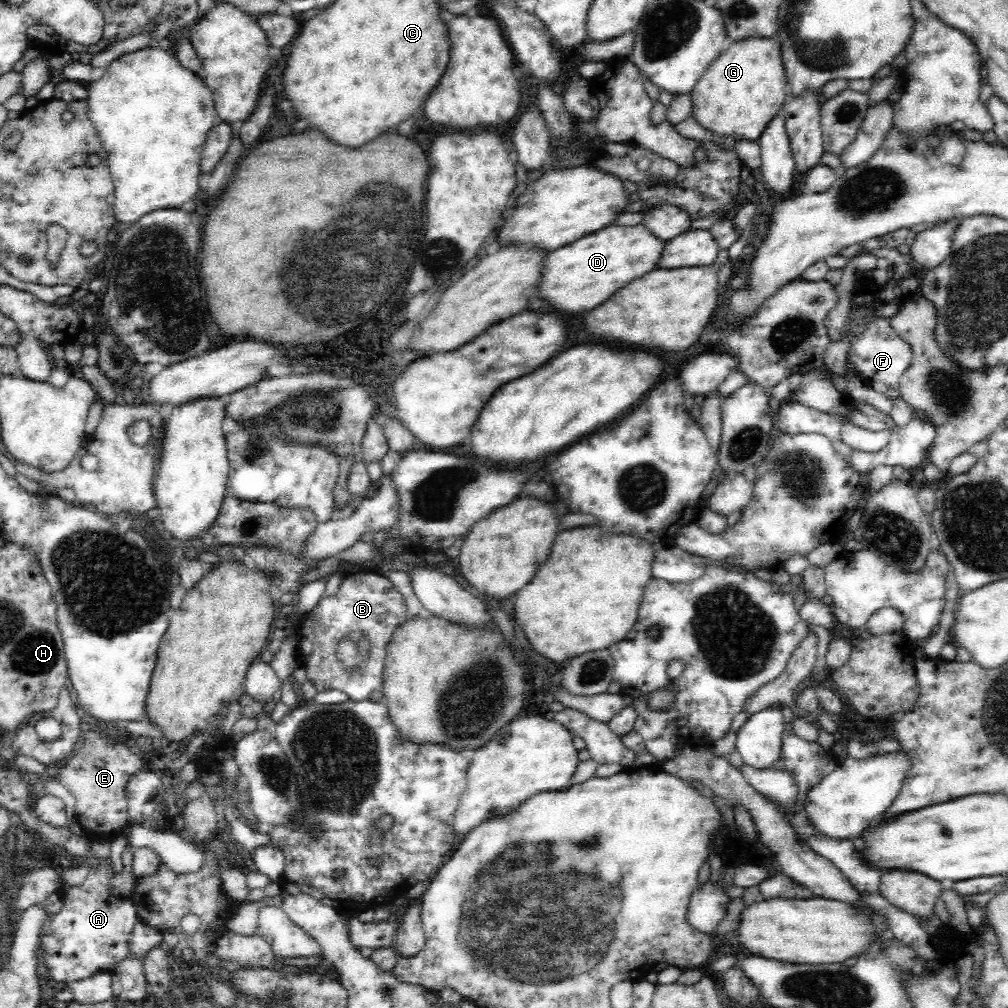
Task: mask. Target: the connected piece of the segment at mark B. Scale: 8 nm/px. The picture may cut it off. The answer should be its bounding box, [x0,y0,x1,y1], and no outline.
[297,572,408,702]

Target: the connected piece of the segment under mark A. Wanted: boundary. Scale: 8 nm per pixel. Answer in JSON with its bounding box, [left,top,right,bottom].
[39,841,137,982]

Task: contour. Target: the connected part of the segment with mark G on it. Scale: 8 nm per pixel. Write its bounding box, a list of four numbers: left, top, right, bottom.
[692,37,790,142]

